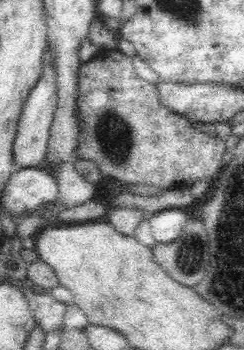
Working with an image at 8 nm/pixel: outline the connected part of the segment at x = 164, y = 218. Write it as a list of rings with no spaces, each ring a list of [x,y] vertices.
[[[167,208],[146,219],[157,243],[172,243],[182,233],[184,224],[189,217],[186,209]]]

